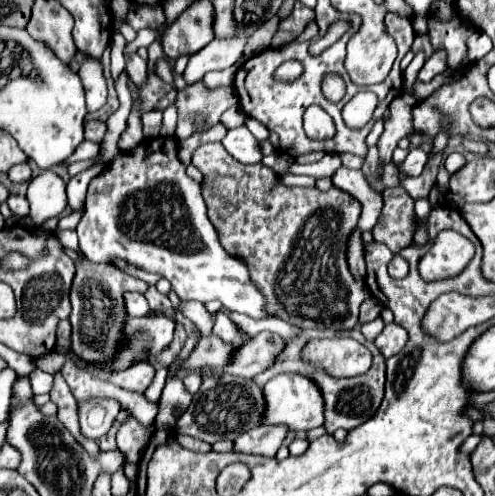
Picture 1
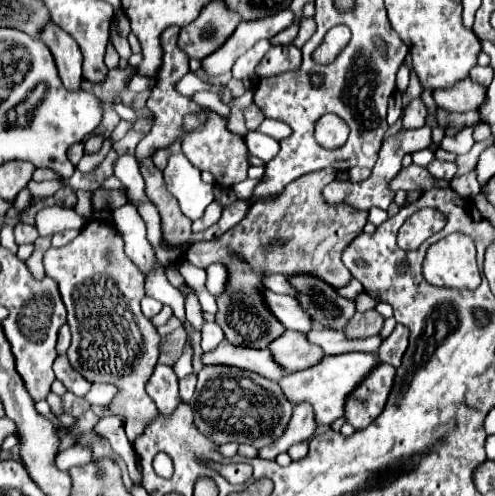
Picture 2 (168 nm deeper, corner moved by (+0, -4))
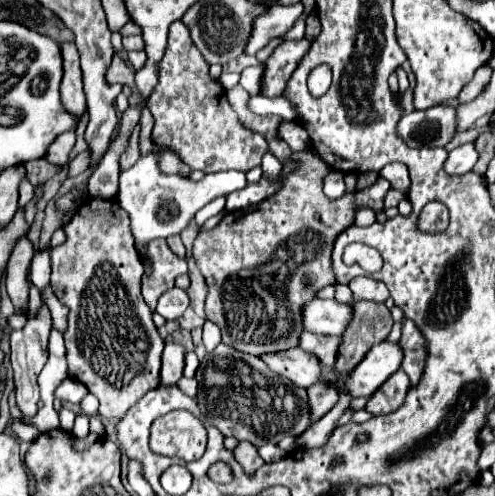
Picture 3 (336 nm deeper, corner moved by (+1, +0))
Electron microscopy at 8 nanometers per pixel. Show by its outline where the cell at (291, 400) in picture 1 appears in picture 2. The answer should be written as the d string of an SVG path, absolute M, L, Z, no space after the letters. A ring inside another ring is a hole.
M375 353L325 355L319 363L315 363L315 367L295 371L295 373L279 379L279 387L283 389L287 399L291 399L293 405L309 403L315 413L315 423L319 427L323 427L323 425L331 425L335 419L339 419L343 415L343 403L345 403L347 393L351 393L361 383L361 377L367 371L371 371L371 367L375 367L377 363L379 363L379 359Z

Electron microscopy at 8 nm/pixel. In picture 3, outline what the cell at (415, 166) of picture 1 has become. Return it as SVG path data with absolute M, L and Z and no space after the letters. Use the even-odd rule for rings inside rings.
M466 143L466 145L460 145L454 151L450 151L450 157L446 159L444 169L452 175L468 173L476 165L476 161L478 161L478 151L476 151L474 143Z

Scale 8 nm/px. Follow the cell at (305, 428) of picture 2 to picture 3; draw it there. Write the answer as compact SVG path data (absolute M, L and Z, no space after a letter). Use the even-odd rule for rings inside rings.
M318 381L312 387L308 387L308 399L310 399L310 411L312 421L326 415L338 401L338 391L332 387L332 383Z

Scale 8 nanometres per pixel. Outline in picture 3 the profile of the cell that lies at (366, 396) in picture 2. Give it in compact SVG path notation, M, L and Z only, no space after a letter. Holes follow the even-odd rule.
M398 369L368 401L366 411L370 411L372 415L388 415L390 411L396 411L398 407L402 407L406 391L410 389L410 379L408 375Z

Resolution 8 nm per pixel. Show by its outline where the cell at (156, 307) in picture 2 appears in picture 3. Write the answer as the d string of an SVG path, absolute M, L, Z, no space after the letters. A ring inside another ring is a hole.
M174 287L170 291L166 291L160 299L158 299L158 307L156 307L156 313L160 313L166 321L174 321L174 319L180 319L184 315L184 311L188 309L190 305L190 299L188 299L188 293Z

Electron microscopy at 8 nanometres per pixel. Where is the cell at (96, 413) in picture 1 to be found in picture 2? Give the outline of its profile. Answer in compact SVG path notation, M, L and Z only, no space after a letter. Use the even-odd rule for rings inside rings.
M77 441L57 455L57 467L69 471L71 467L81 467L83 463L91 463L91 459L93 459L93 447Z

